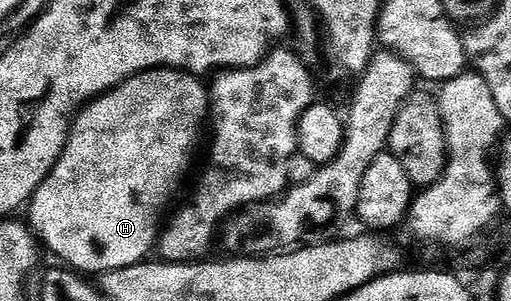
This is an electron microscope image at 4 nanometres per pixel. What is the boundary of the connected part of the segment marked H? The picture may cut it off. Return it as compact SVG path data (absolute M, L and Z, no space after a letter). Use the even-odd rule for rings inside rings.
M160 67L158 71L143 71L132 79L125 80L121 85L112 87L105 94L92 99L76 114L71 131L67 135L67 144L57 161L57 165L45 177L45 181L31 196L29 212L29 226L35 232L40 244L47 247L59 259L64 259L68 268L91 277L104 275L113 269L125 269L129 265L137 265L148 258L150 251L154 252L157 240L161 234L161 220L164 218L163 210L171 203L171 198L179 191L179 179L187 175L191 162L195 159L195 150L199 147L199 134L209 123L209 87L200 76L191 75L187 71L176 71L169 67Z

